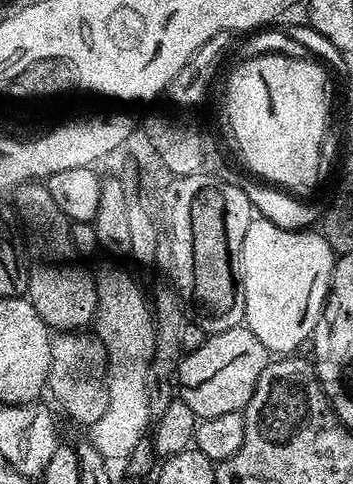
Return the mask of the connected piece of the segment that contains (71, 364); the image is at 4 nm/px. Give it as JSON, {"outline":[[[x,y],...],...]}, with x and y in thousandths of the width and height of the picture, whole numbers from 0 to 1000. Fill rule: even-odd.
{"outline":[[[173,684],[147,692],[142,713],[142,762],[133,806],[147,808],[159,833],[238,886],[300,853],[306,835],[306,740],[289,705],[269,690],[227,684]]]}

